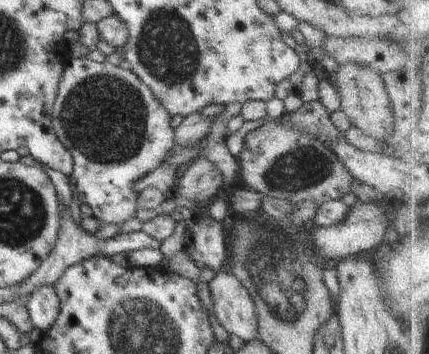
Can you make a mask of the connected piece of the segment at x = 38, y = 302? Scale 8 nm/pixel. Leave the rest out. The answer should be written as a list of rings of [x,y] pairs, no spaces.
[[[53,285],[37,288],[24,305],[34,328],[47,331],[60,314],[60,303]]]

